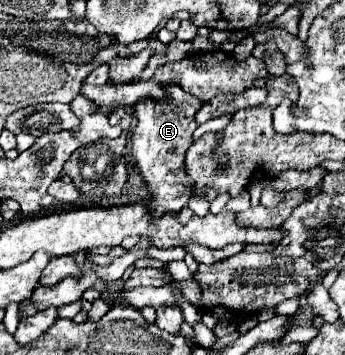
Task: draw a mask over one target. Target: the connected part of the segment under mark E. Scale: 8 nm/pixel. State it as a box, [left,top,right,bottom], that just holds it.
[132,83,202,215]

